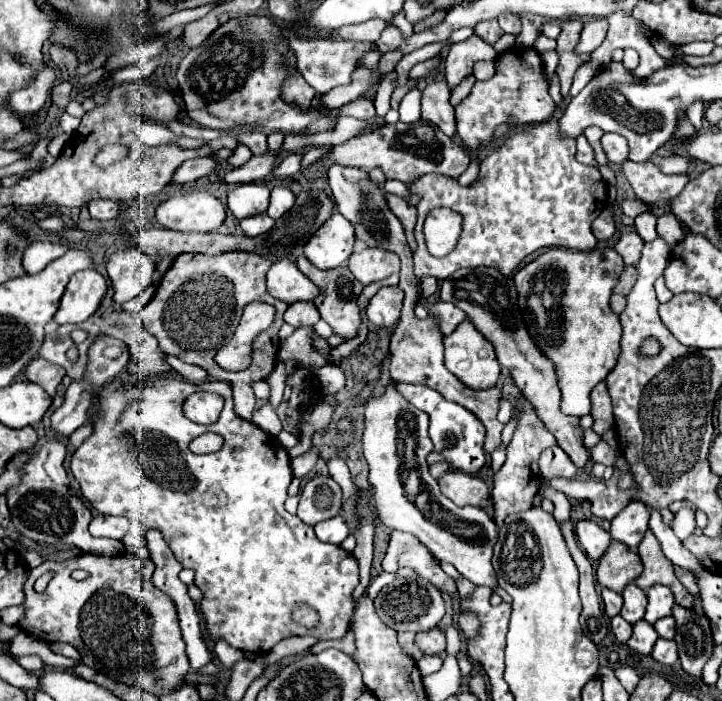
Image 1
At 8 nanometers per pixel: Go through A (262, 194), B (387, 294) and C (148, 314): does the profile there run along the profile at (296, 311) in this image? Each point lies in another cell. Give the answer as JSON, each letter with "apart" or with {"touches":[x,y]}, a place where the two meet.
{"A":"apart","B":"apart","C":{"touches":[284,313]}}

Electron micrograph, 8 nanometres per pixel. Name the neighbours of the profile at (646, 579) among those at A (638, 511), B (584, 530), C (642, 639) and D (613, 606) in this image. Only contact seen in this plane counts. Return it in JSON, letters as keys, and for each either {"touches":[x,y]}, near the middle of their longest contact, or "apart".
{"A":{"touches":[641,540]},"B":"apart","C":"apart","D":"apart"}

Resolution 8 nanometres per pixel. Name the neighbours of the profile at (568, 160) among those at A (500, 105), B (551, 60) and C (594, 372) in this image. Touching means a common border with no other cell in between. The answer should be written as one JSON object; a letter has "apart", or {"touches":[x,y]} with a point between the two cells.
{"A":{"touches":[535,123]},"B":"apart","C":{"touches":[573,248]}}

